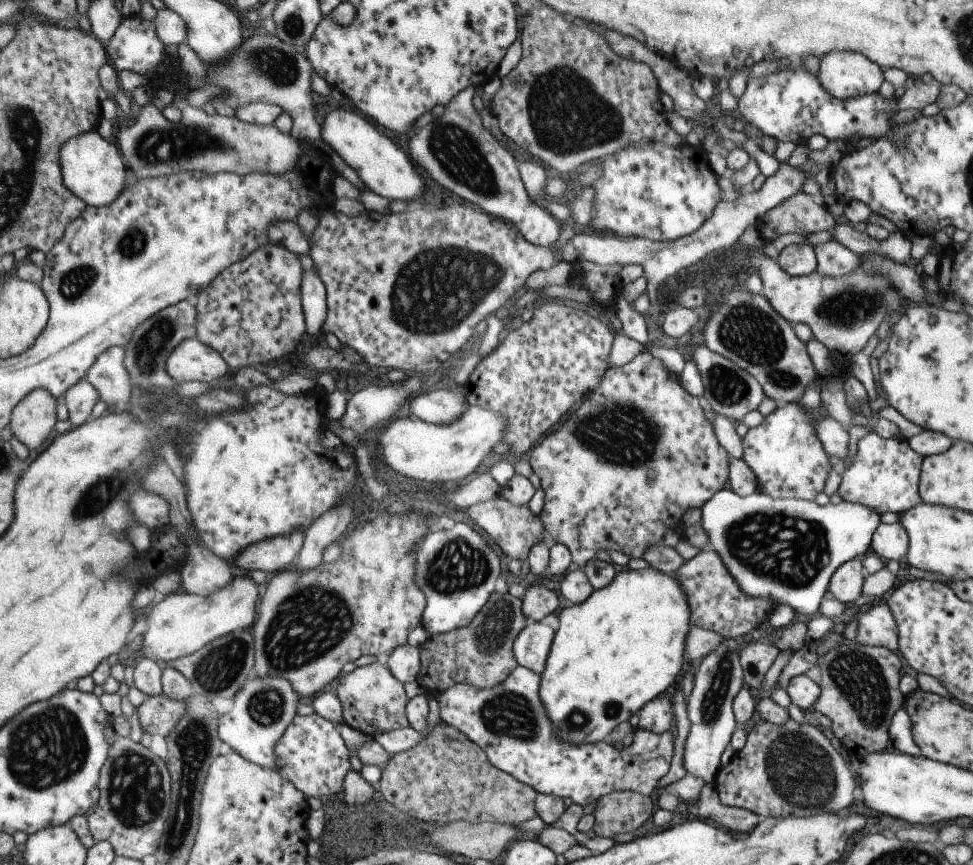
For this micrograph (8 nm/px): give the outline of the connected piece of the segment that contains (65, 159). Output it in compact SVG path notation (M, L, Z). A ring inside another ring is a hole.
M97 131L84 132L69 139L62 148L60 165L67 188L86 201L87 206L102 207L117 200L124 191L125 174L129 176L120 148L113 141L105 140Z

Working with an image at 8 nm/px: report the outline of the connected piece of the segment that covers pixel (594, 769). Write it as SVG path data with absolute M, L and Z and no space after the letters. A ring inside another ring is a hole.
M517 665L495 686L482 689L457 683L438 693L435 699L439 705L441 722L453 727L476 744L484 752L491 766L530 786L536 793L553 795L562 800L569 798L581 808L613 791L633 791L649 796L655 783L669 770L669 762L673 756L672 730L654 733L637 726L632 730L631 742L627 746L623 745L621 749L614 748L606 740L580 743L564 741L554 733L553 725L538 695L539 687L540 673Z

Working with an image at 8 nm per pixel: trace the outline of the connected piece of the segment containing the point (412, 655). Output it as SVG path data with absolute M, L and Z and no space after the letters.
M405 644L394 648L389 654L385 666L387 666L393 678L401 684L416 681L420 671L418 647Z

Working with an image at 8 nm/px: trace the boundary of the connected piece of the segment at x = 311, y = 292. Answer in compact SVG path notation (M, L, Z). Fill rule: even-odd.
M298 255L304 268L300 282L300 301L306 322L306 333L315 338L323 334L322 324L326 315L326 290L323 281L312 271L309 255Z

